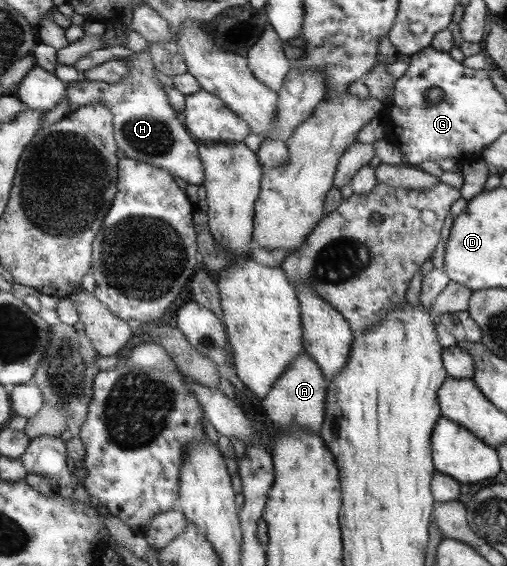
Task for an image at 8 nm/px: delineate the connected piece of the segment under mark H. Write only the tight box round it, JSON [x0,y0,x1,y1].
[67,48,205,185]

